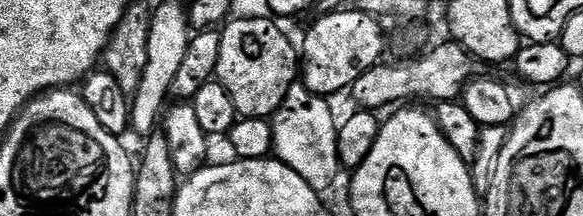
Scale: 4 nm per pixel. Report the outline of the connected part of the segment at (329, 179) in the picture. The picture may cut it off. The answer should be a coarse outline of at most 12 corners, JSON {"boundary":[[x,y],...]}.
{"boundary":[[303,83],[273,113],[272,153],[315,193],[342,173],[338,117]]}

